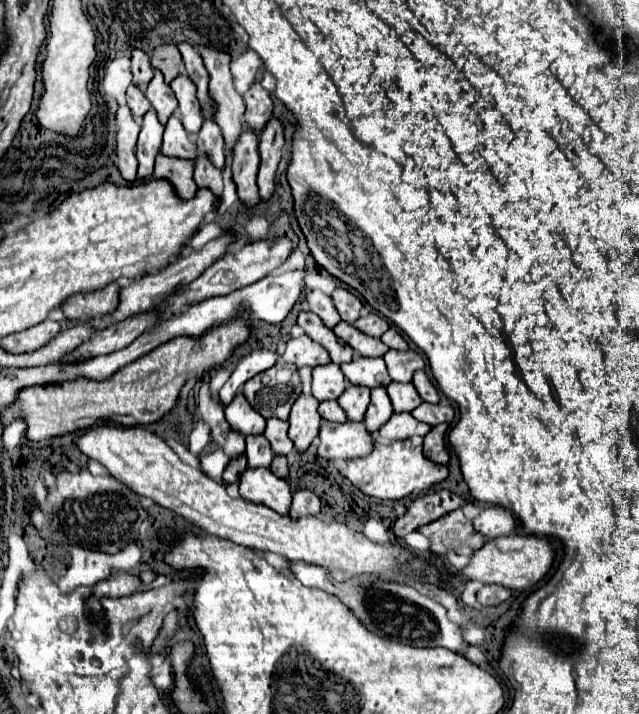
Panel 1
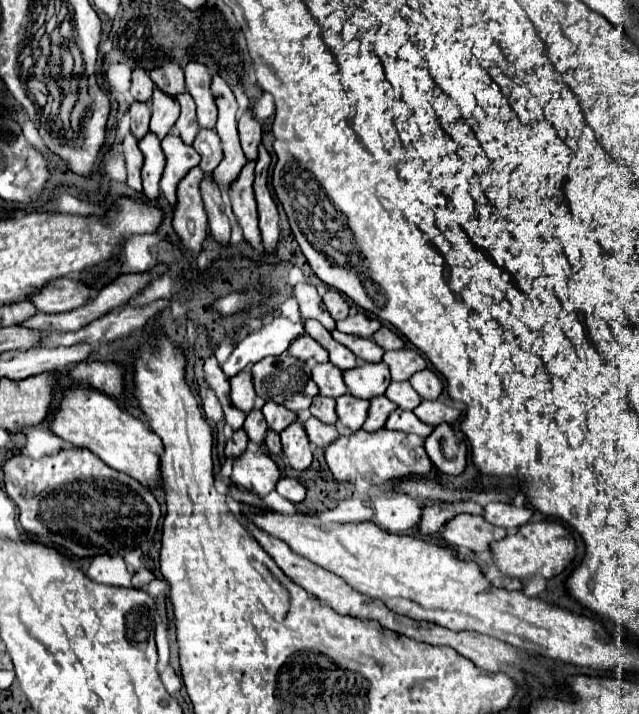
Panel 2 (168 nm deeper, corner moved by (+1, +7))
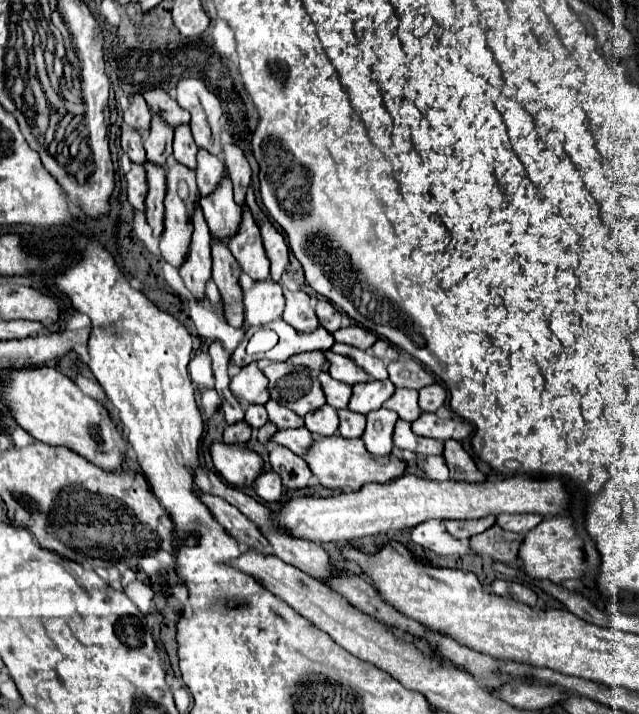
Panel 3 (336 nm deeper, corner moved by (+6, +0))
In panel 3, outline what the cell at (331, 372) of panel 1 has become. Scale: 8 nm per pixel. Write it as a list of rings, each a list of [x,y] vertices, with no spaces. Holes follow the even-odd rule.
[[[321,373],[319,381],[321,381],[321,387],[325,391],[327,403],[335,409],[345,409],[349,399],[351,399],[351,385],[345,385],[345,383],[333,379],[329,373]]]

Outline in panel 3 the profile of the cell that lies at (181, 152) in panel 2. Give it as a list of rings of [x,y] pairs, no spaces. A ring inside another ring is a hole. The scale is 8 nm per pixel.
[[[171,163],[167,169],[167,197],[165,197],[165,231],[159,241],[161,257],[173,267],[181,267],[185,253],[189,253],[189,237],[193,235],[193,205],[199,203],[199,189],[195,183],[195,171],[181,163]]]

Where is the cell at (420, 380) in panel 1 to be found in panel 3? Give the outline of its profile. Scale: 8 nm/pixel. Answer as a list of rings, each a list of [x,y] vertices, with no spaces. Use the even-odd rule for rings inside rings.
[[[437,383],[423,387],[419,391],[419,405],[425,413],[435,413],[439,407],[445,405],[445,399],[447,399],[447,391]]]

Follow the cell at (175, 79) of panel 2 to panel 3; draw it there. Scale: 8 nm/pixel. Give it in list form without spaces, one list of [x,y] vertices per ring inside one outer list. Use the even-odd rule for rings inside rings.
[[[153,89],[153,91],[147,91],[145,95],[145,101],[151,109],[151,113],[159,115],[169,127],[177,127],[177,125],[187,125],[191,121],[191,115],[189,111],[181,109],[177,105],[177,101],[173,101],[163,89]]]

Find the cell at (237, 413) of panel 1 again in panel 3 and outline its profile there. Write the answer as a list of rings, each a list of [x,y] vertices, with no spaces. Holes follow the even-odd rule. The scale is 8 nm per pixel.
[[[249,363],[241,367],[241,371],[231,379],[231,391],[235,393],[237,399],[243,403],[267,403],[269,401],[269,391],[267,391],[267,381],[257,367],[257,363]]]

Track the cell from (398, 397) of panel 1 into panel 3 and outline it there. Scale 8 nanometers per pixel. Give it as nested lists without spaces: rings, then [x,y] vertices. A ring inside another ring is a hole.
[[[397,389],[387,401],[385,409],[391,409],[399,415],[399,419],[415,421],[421,415],[421,407],[417,405],[417,391],[413,389]]]

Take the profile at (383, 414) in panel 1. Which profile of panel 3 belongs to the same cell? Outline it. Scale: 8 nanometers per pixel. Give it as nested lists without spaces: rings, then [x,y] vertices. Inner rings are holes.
[[[377,409],[373,413],[367,413],[367,429],[361,439],[369,453],[389,455],[393,451],[393,427],[397,419],[397,413],[389,409]]]

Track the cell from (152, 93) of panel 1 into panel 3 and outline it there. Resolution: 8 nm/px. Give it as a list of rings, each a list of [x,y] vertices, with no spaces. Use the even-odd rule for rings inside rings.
[[[153,117],[151,121],[151,131],[145,139],[145,151],[147,151],[147,161],[153,161],[153,165],[167,165],[173,149],[173,129],[165,125],[159,117]]]

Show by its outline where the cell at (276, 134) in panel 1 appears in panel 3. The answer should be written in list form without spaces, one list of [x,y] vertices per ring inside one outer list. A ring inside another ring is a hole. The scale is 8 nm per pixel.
[[[253,189],[247,191],[247,205],[261,229],[261,235],[263,235],[263,245],[265,245],[265,251],[267,251],[267,257],[271,261],[271,279],[275,283],[281,281],[281,275],[285,273],[287,265],[289,265],[289,249],[285,245],[285,239],[283,235],[273,227],[273,223],[267,219],[267,215],[261,211],[261,207],[257,205],[255,201],[255,195],[253,195]]]

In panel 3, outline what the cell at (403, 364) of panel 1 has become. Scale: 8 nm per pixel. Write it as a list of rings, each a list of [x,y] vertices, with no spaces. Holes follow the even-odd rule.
[[[415,359],[407,361],[393,361],[387,365],[389,379],[395,387],[407,387],[407,389],[423,389],[425,385],[433,385],[433,375]]]

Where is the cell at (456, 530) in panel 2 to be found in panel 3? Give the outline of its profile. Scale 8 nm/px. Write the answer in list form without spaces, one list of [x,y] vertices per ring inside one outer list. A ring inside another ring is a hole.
[[[493,525],[491,529],[487,529],[481,535],[475,535],[471,539],[471,551],[479,553],[479,555],[487,555],[493,561],[515,561],[519,547],[521,547],[523,535],[521,533],[511,533],[501,529],[499,525]]]

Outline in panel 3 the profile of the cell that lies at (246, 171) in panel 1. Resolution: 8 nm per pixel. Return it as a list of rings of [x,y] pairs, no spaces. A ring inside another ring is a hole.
[[[243,209],[241,229],[235,237],[229,239],[229,251],[239,261],[243,273],[247,273],[253,281],[269,279],[269,259],[265,257],[265,249],[261,243],[261,233],[257,223],[251,217],[251,211]]]

